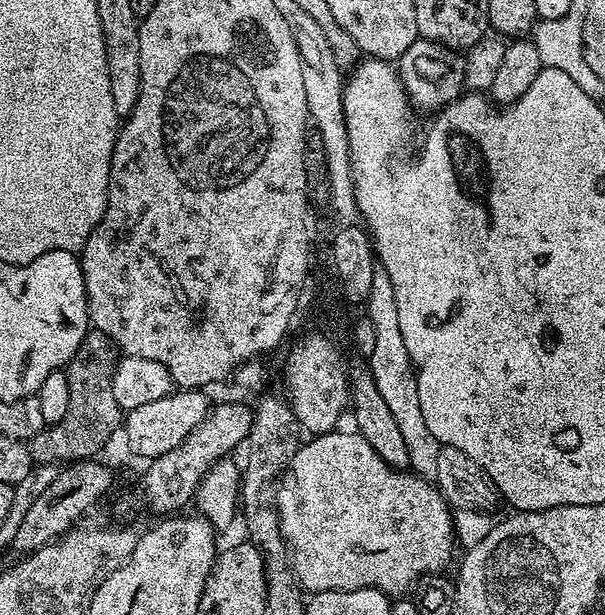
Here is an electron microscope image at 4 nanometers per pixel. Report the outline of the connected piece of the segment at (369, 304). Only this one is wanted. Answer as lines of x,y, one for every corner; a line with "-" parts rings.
381,265
375,266
372,293
368,293
364,313
372,321
372,333
376,333
376,345
368,356
372,381
376,381
376,389
380,389
380,397
384,397
388,410
392,412
392,418
404,437
404,445
408,448
409,470
422,479
433,481
436,477
436,461
440,457
442,444
436,441
436,437
432,437
428,424
424,422
414,362
408,357
404,336
400,333
400,316
396,313
396,293
392,289
392,281
388,281
388,273

